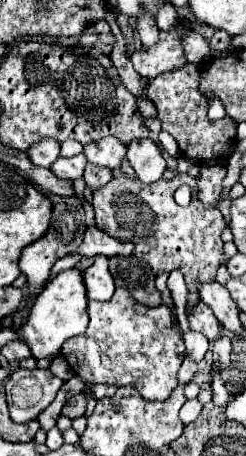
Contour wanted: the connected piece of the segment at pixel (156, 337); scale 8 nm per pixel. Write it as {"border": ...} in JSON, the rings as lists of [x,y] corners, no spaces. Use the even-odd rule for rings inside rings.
{"border":[[[116,288],[108,302],[90,302],[88,314],[88,330],[62,346],[62,356],[72,372],[84,382],[136,386],[148,400],[166,400],[178,386],[178,370],[186,358],[184,342],[172,328],[170,308],[142,306],[126,288]]]}

